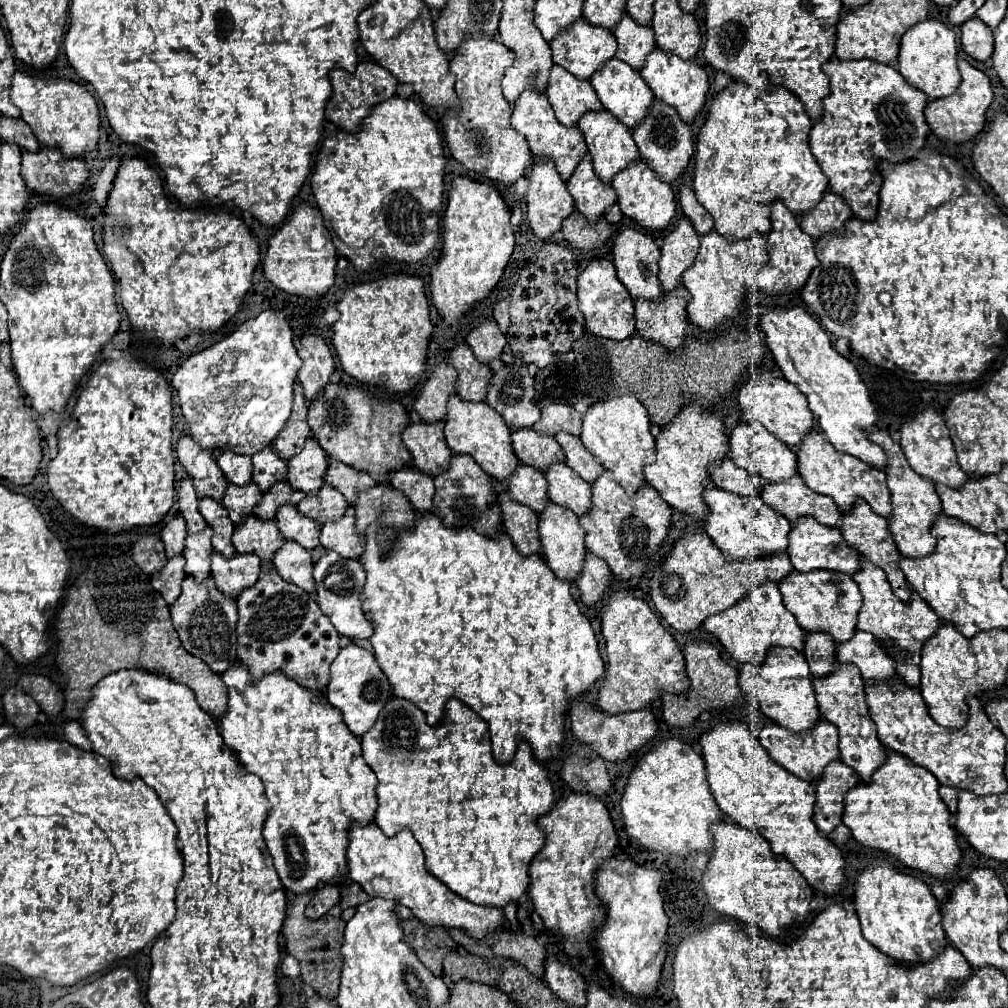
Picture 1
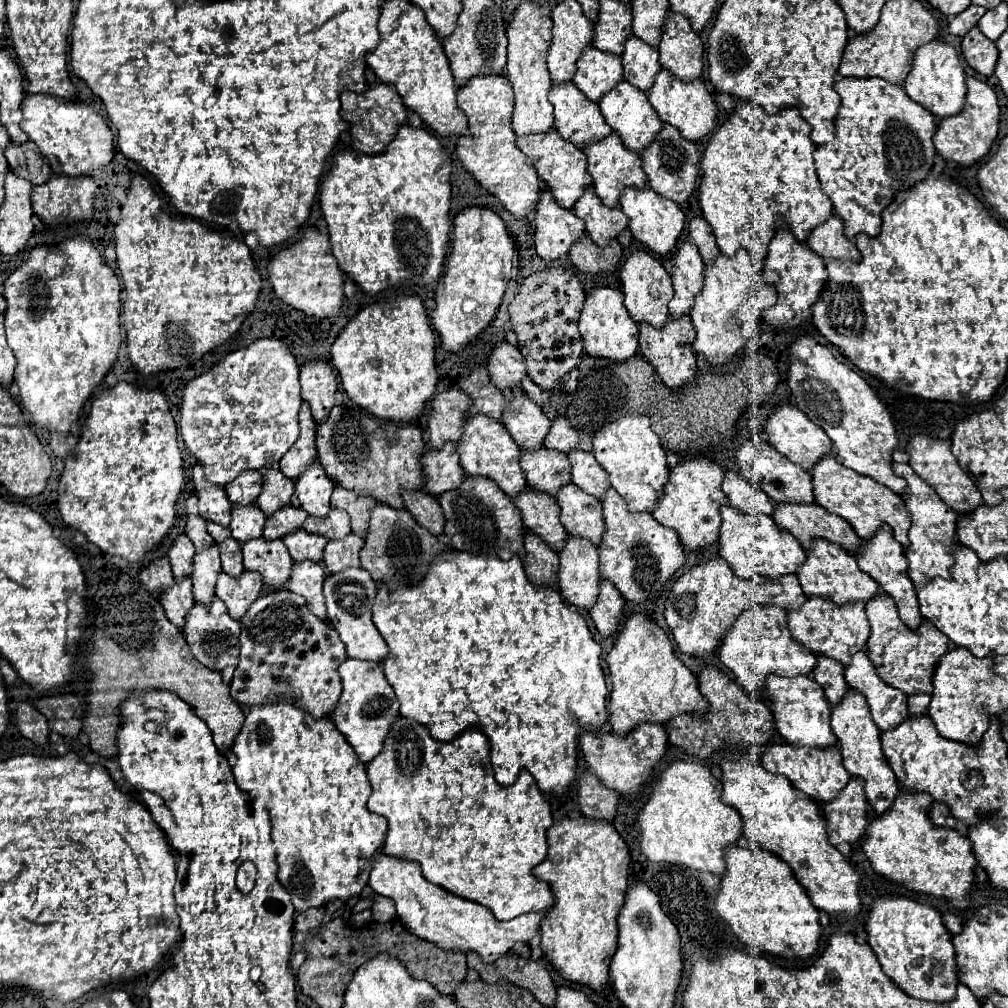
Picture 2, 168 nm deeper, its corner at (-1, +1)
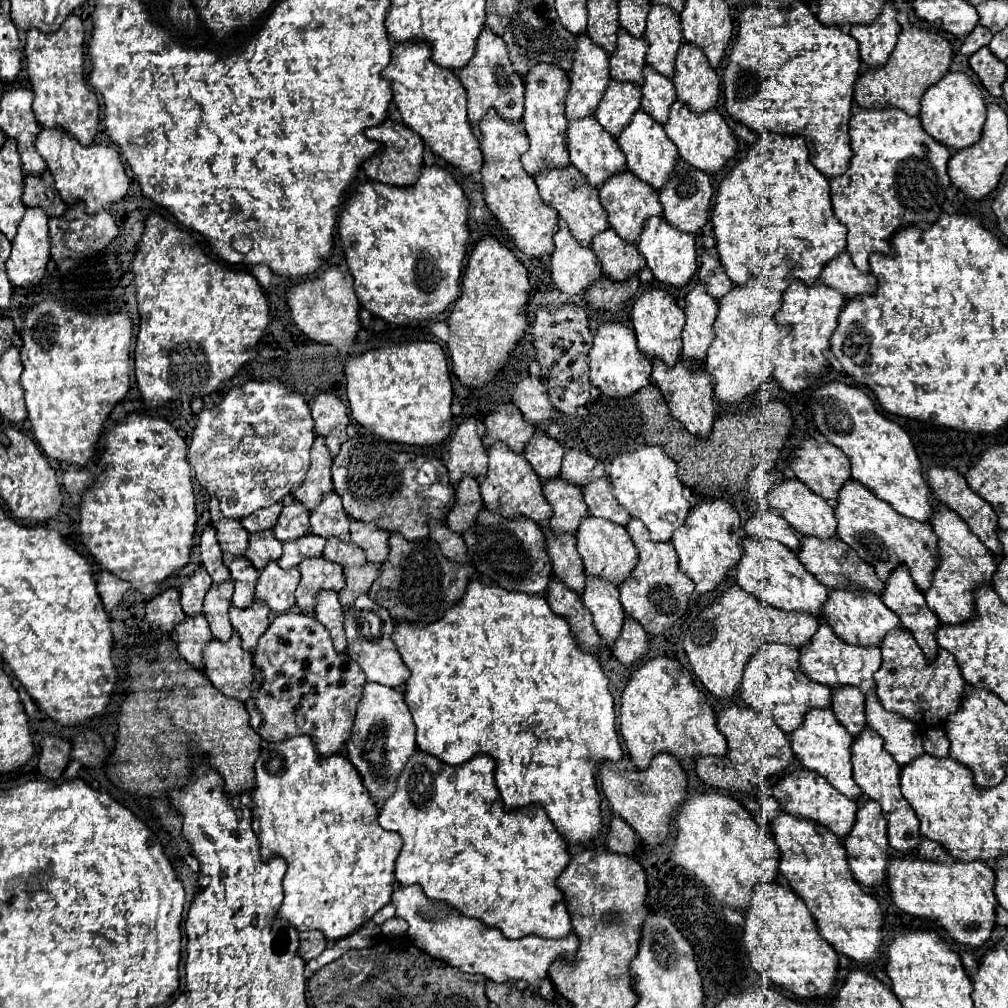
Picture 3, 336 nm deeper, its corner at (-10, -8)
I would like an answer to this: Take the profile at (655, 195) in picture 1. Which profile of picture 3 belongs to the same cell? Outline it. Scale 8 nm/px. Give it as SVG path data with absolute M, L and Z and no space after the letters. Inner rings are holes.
M648 217L646 223L644 223L644 229L640 233L640 239L638 239L638 249L640 253L644 255L648 267L652 269L654 277L666 285L672 285L672 287L682 287L686 285L692 275L696 273L698 269L698 263L696 263L696 245L694 245L694 237L692 233L684 233L680 231L678 227L670 225L664 217Z

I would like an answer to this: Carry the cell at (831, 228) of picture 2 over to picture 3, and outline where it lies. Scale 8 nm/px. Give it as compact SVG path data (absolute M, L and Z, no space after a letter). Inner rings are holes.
M848 251L836 255L824 265L824 271L820 275L828 287L834 287L838 293L844 293L846 299L868 295L876 291L876 277L872 273L862 273L854 267L852 257Z

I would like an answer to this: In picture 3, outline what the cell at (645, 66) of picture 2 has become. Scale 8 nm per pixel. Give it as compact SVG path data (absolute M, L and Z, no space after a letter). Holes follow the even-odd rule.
M646 65L642 83L642 109L650 113L658 123L664 123L668 119L668 111L674 99L676 91L672 81L660 75L654 67Z

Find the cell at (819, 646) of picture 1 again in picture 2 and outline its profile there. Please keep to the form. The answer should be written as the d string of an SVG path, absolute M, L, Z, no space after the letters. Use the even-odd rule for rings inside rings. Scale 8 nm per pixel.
M819 656L817 658L817 666L813 670L813 678L821 684L827 700L833 706L839 704L839 700L843 700L845 692L849 690L843 672L845 672L845 666L839 664L837 660L831 660L827 656Z

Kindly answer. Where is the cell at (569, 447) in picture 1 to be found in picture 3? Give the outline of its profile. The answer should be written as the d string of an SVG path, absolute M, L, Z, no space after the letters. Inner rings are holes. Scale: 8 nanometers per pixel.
M600 477L600 479L584 485L582 495L590 509L590 515L604 517L604 519L610 519L620 525L628 523L630 513L616 501L616 497L612 493L612 485L606 477Z

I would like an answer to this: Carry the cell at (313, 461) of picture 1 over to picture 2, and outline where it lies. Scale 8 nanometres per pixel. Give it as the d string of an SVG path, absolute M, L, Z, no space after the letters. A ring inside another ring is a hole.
M313 462L297 480L295 480L295 494L291 504L295 508L303 508L309 516L323 518L331 510L329 498L335 484L327 478L323 466Z

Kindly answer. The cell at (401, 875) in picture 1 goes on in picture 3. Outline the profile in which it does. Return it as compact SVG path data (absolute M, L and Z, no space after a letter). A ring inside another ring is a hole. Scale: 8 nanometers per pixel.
M394 881L392 903L396 903L396 917L408 921L408 937L418 949L466 973L480 973L494 983L526 981L526 985L536 991L540 979L548 975L548 967L552 965L552 961L560 955L572 959L578 949L578 939L574 937L574 933L568 933L560 939L544 939L538 935L506 939L500 929L492 929L474 917L464 917L462 913L458 913L458 909L426 897L420 885L404 887Z

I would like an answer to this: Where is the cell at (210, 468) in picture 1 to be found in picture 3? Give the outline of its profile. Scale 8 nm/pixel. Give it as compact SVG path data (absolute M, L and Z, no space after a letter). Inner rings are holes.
M216 497L210 499L210 515L212 515L212 525L218 533L222 551L232 555L244 555L244 549L248 547L248 531L240 525L238 519L226 519L220 513Z

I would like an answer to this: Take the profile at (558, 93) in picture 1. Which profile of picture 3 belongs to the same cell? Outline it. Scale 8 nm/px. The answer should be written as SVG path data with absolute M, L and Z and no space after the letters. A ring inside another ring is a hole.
M594 115L582 117L582 119L574 119L568 121L568 129L566 129L566 137L568 137L568 153L570 153L570 163L582 171L588 179L588 183L592 185L602 185L606 181L608 175L614 175L618 171L626 169L626 157L624 153L618 149L616 139L604 131L604 127L596 121Z

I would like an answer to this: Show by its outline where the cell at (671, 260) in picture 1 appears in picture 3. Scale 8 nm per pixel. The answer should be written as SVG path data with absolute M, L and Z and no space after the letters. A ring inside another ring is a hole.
M698 281L684 299L684 313L686 313L686 325L682 329L682 357L684 359L706 359L708 343L714 341L712 323L718 313L716 299L708 293L706 283Z

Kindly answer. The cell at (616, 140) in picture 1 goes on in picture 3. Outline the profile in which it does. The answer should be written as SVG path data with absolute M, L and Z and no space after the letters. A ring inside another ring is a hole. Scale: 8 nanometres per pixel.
M622 171L622 173L614 173L608 177L608 181L604 181L598 189L600 193L600 201L608 213L608 221L610 227L624 237L630 243L636 243L640 237L640 229L644 225L644 221L650 215L662 215L662 205L658 201L658 193L644 181L640 181L634 173L630 171Z

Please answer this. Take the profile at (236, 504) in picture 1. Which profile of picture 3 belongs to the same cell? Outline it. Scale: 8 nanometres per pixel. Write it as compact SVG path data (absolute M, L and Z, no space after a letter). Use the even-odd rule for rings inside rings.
M268 529L266 531L258 531L258 533L250 533L246 557L250 559L250 563L256 569L262 569L268 561L276 561L280 557L280 553L282 553L280 545L282 543Z

